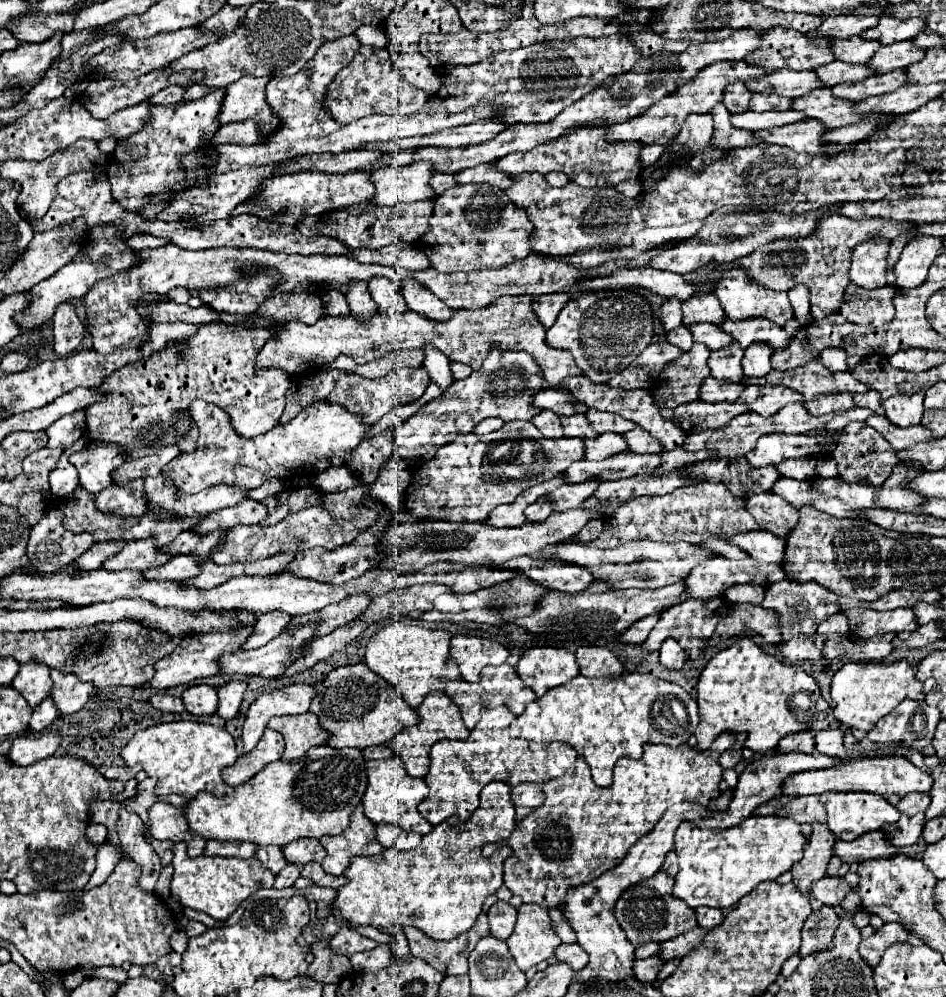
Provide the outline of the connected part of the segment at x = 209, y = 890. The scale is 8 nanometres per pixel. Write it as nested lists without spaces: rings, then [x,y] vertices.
[[[188,843],[174,845],[172,895],[178,897],[184,907],[204,911],[216,921],[226,921],[246,897],[250,897],[258,889],[272,887],[272,883],[274,883],[272,871],[266,869],[258,859],[206,857],[206,855],[192,859],[192,857],[188,857],[186,849],[188,849]]]

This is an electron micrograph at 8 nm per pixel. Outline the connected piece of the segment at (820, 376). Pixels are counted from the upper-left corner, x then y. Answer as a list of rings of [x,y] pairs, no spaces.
[[[814,359],[798,369],[790,369],[790,373],[774,373],[770,371],[762,381],[754,381],[754,385],[786,385],[798,391],[804,397],[804,403],[828,395],[828,393],[866,393],[870,387],[862,385],[852,377],[852,373],[832,373],[828,371],[820,359]]]

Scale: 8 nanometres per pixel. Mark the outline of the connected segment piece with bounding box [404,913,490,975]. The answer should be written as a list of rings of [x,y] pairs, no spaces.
[[[482,913],[474,927],[452,941],[430,941],[424,933],[418,933],[418,929],[404,929],[410,951],[414,957],[426,961],[430,967],[440,971],[442,975],[462,975],[468,973],[468,955],[476,947],[476,943],[490,935],[488,931],[488,917]]]

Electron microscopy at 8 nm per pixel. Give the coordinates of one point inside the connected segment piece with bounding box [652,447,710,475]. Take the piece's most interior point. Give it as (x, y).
(669, 460)

